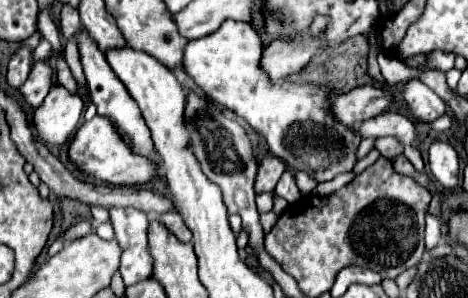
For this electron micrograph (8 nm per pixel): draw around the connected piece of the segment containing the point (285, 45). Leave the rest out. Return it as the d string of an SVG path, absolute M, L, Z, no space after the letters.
M318 16L310 28L310 36L302 38L302 40L274 40L274 42L266 42L264 44L264 52L260 58L260 68L264 68L266 76L272 82L280 82L282 78L288 78L290 74L300 72L310 58L318 52L318 48L322 48L322 40L320 40L320 32L324 32L328 24L328 18Z

